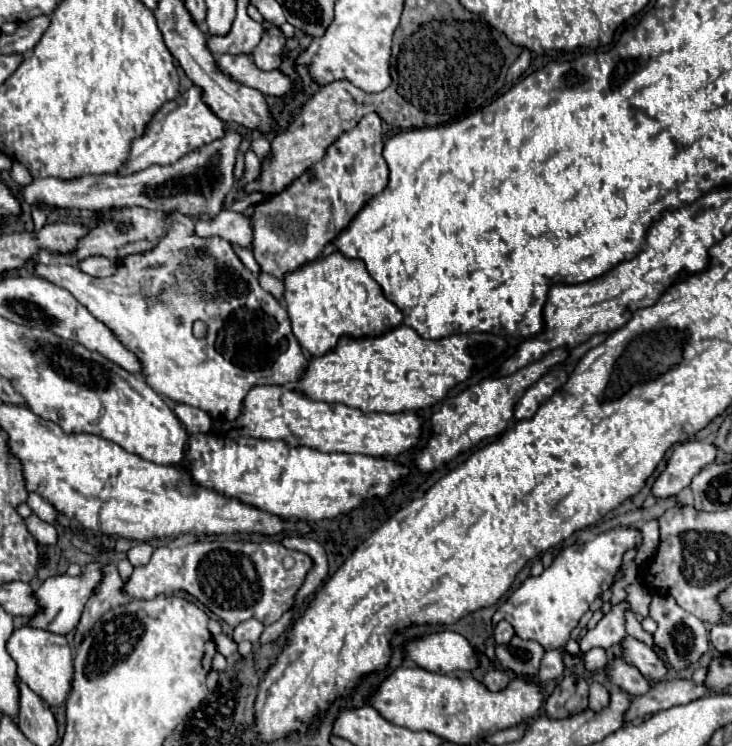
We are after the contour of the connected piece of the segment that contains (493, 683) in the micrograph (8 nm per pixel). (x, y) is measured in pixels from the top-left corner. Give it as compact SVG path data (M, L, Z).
M493 668L485 674L483 682L489 690L503 690L509 684L509 672L503 668Z

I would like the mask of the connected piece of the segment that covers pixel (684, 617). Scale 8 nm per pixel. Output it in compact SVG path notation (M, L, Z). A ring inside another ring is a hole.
M659 594L659 596L653 596L653 602L651 602L651 608L649 608L649 616L653 620L657 620L659 628L657 632L653 634L655 636L655 644L661 646L667 654L667 664L673 666L675 670L681 670L687 666L687 662L697 662L709 648L709 632L705 628L705 624L695 618L693 614L687 614L687 610L683 610L675 598L671 598L669 594ZM675 634L681 636L681 642L677 642Z

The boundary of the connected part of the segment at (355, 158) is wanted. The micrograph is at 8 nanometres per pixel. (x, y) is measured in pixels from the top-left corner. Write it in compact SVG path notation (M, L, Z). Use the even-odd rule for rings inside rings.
M367 114L353 130L343 132L327 148L325 158L309 172L299 176L281 194L269 196L255 206L251 216L253 256L263 272L283 280L285 274L321 256L323 248L347 228L365 202L387 186L389 170L381 150L381 118L377 114Z

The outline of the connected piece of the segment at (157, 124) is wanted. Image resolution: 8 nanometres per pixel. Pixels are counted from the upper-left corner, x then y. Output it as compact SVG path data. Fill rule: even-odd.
M197 86L189 88L185 94L179 94L171 102L165 102L159 112L153 116L153 120L147 124L143 136L135 138L131 144L129 160L123 164L123 168L117 174L135 174L139 170L145 170L147 166L159 164L169 166L171 162L177 162L183 158L183 154L189 154L191 150L197 150L199 146L213 142L221 138L223 132L223 120L219 120L201 100L201 90Z

